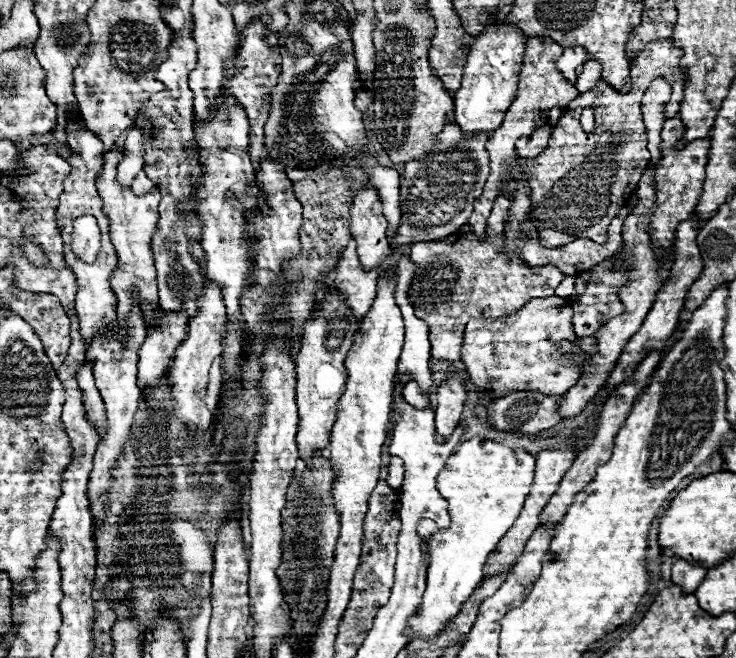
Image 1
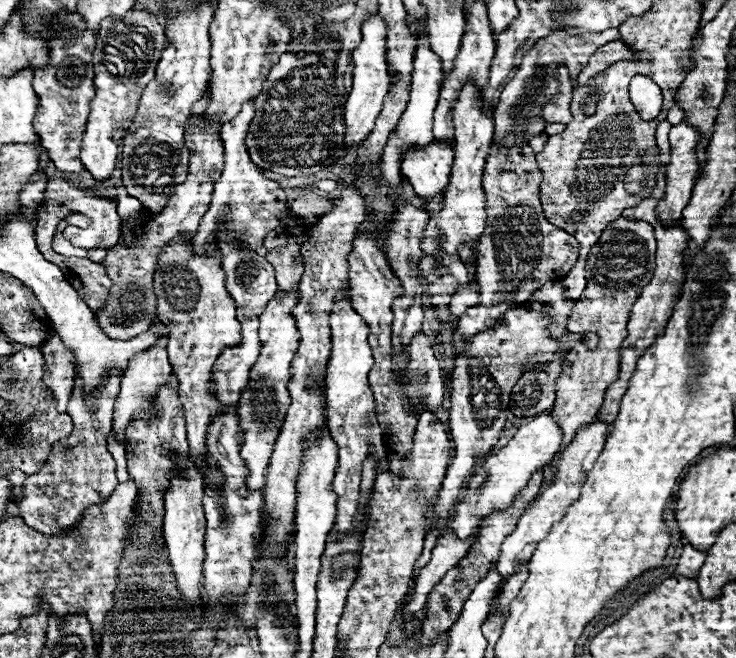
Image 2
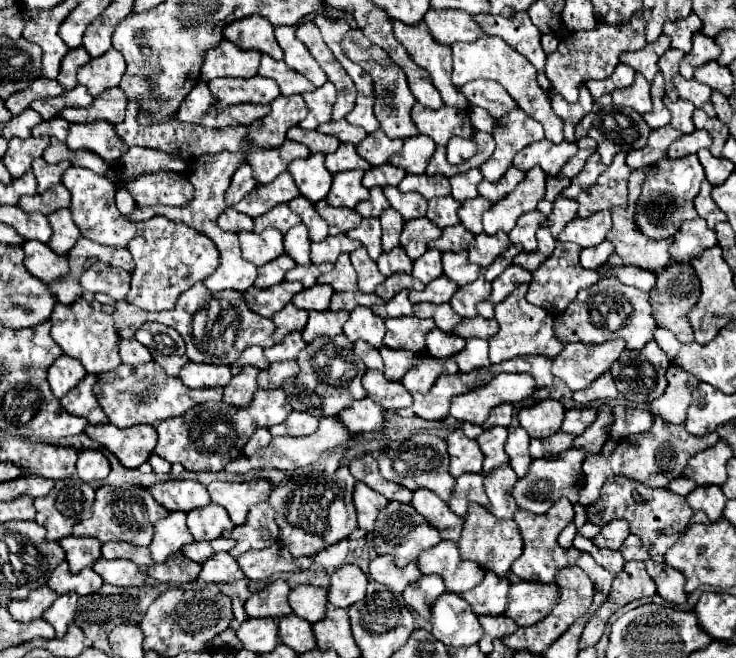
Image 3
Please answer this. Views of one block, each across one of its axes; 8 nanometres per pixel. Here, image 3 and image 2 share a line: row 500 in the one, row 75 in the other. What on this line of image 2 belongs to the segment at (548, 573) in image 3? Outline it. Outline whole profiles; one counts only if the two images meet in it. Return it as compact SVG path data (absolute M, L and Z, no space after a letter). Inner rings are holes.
M562 66L558 68L558 94L552 96L544 108L542 108L542 118L552 124L552 122L570 122L572 114L570 114L570 98L572 98L572 82L568 76L568 70L564 70Z

